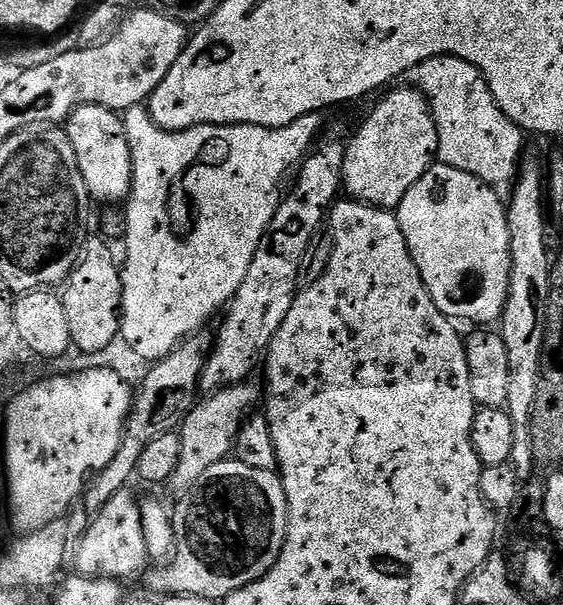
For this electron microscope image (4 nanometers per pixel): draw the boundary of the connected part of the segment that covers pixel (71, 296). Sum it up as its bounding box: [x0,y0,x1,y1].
[62,237,122,354]

